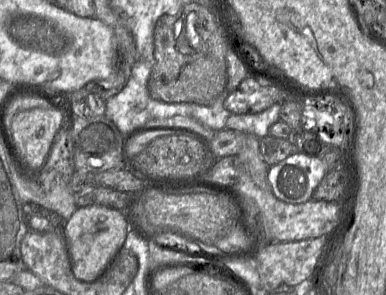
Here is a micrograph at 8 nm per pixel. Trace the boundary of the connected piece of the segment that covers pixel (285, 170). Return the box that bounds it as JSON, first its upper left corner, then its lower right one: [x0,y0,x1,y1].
[267,151,326,204]

